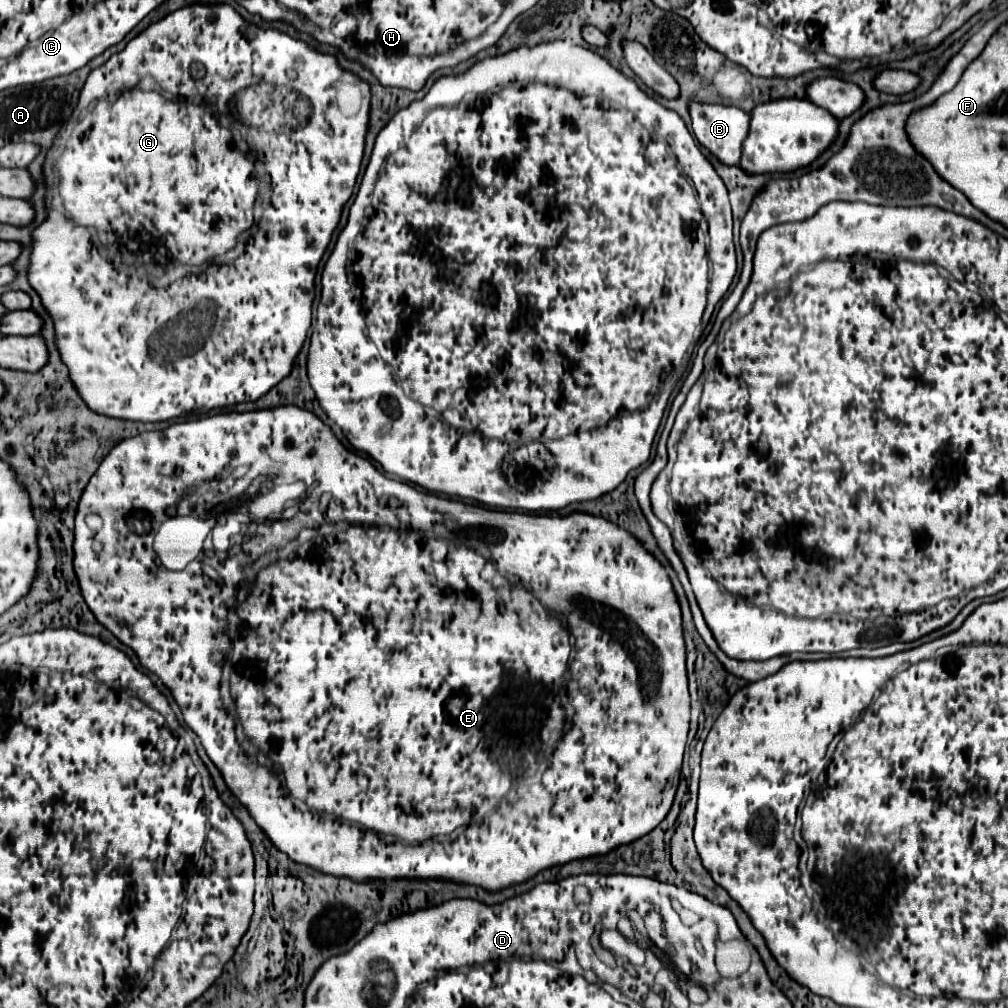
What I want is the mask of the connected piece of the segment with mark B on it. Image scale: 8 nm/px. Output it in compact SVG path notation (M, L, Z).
M690 102L688 110L690 110L690 118L692 118L692 130L694 130L694 136L698 138L698 142L704 148L708 148L716 158L720 158L724 164L738 164L740 146L748 132L748 114L736 106L702 104L702 102Z

